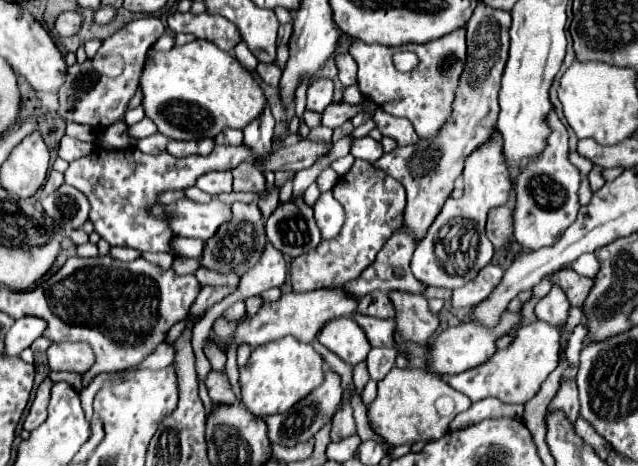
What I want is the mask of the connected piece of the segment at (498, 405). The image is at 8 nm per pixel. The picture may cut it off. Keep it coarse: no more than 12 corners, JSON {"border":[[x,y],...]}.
{"border":[[484,398],[458,414],[450,430],[484,418],[522,418],[524,404]]}

